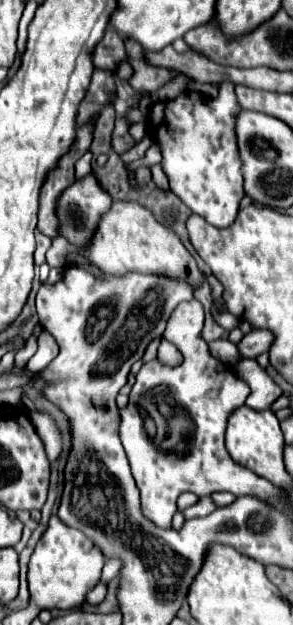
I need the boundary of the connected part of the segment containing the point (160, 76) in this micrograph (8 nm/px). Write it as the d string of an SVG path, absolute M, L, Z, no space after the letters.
M125 40L125 48L131 58L131 66L135 68L135 76L129 80L135 90L147 90L149 94L155 94L159 88L163 88L169 80L177 76L177 72L147 64L143 58L143 48L135 40Z

